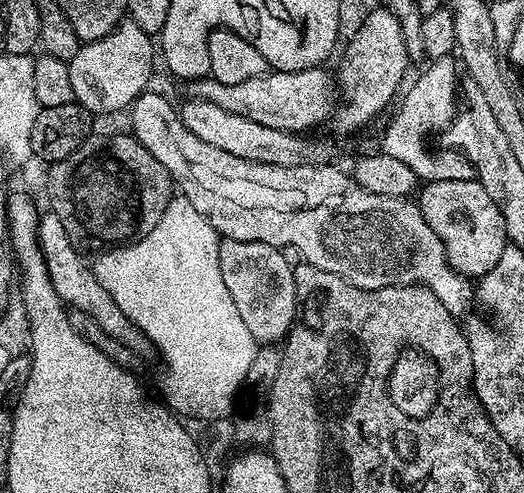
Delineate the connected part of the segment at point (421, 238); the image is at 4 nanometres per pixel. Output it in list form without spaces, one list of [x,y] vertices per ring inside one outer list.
[[[146,90],[133,99],[132,105],[127,112],[127,115],[129,115],[129,124],[133,127],[130,128],[131,135],[133,135],[150,154],[155,158],[159,158],[159,162],[163,162],[163,170],[167,170],[167,174],[171,174],[176,191],[180,193],[184,200],[191,202],[191,206],[195,206],[195,210],[199,210],[199,214],[203,214],[203,218],[207,218],[207,222],[211,222],[213,229],[224,237],[224,239],[242,240],[243,242],[263,242],[264,244],[270,244],[282,250],[294,248],[295,250],[299,250],[301,260],[304,261],[304,263],[309,263],[306,265],[308,265],[310,269],[318,272],[337,274],[339,277],[346,279],[347,282],[353,283],[357,287],[379,288],[399,286],[400,284],[423,284],[434,292],[435,298],[439,298],[439,302],[443,302],[443,306],[447,306],[447,310],[452,316],[458,318],[464,317],[463,314],[468,310],[469,303],[474,303],[475,288],[471,283],[470,277],[462,276],[461,273],[451,267],[449,259],[447,258],[447,250],[443,246],[439,234],[435,234],[435,230],[431,230],[431,226],[427,226],[427,218],[423,218],[420,207],[418,207],[412,199],[404,196],[387,198],[387,194],[371,194],[371,190],[363,190],[363,186],[359,186],[348,171],[340,172],[339,169],[333,168],[334,165],[332,163],[304,164],[303,166],[275,166],[274,164],[251,162],[247,158],[235,158],[235,154],[227,154],[227,150],[218,150],[216,146],[211,146],[209,143],[203,142],[203,138],[195,138],[195,134],[191,134],[191,130],[187,130],[187,126],[183,126],[175,104],[173,108],[172,102],[169,101],[163,93],[153,91],[154,90]]]

